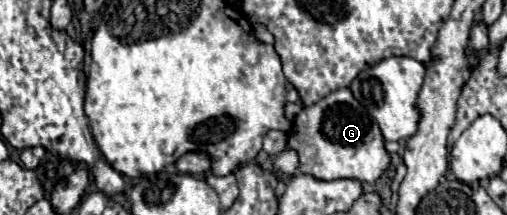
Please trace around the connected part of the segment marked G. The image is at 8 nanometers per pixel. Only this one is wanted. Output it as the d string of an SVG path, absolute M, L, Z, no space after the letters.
M348 88L336 90L320 102L302 108L288 134L288 146L300 156L300 172L320 180L352 178L372 184L390 166L390 152L384 148L378 122L356 102Z

